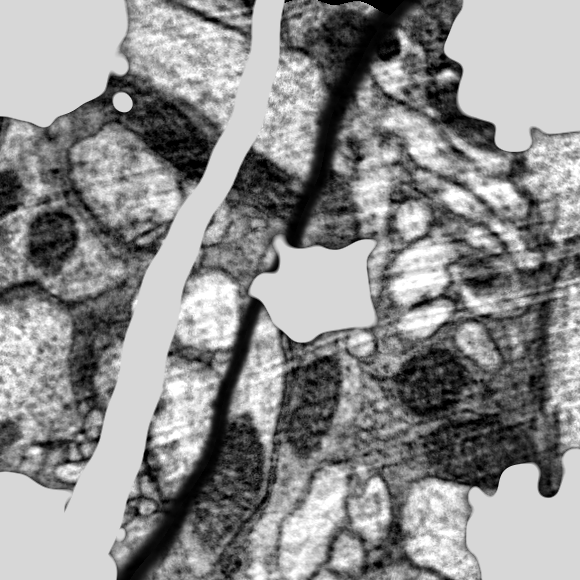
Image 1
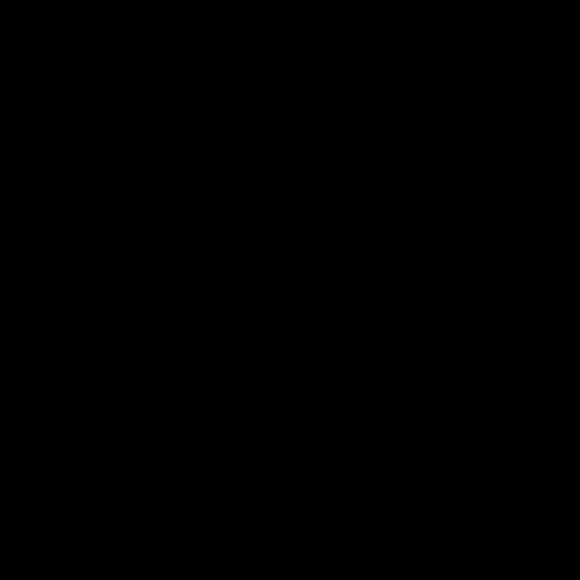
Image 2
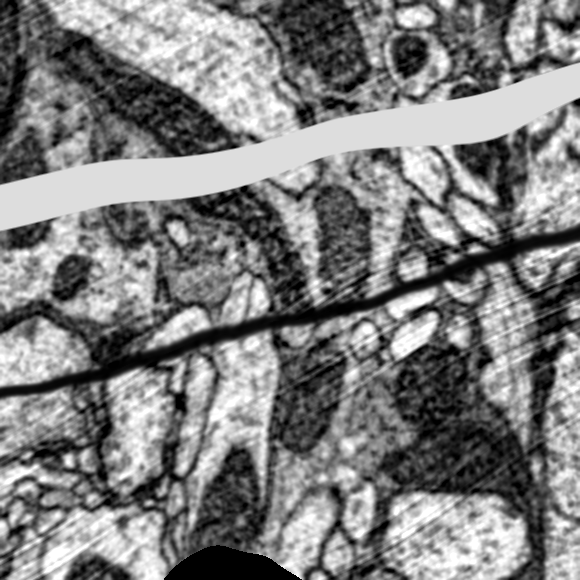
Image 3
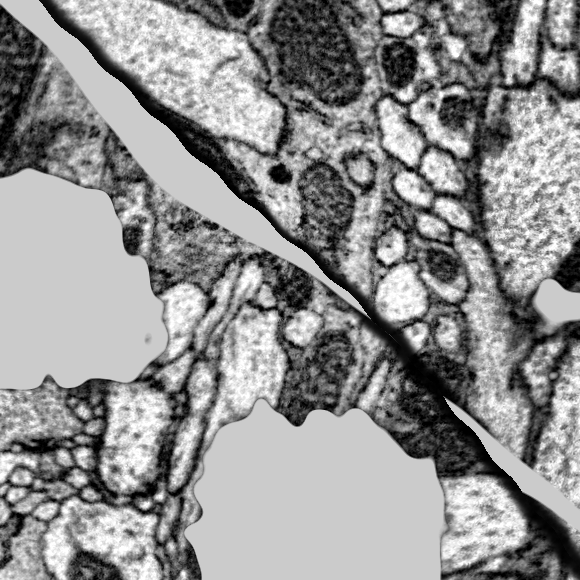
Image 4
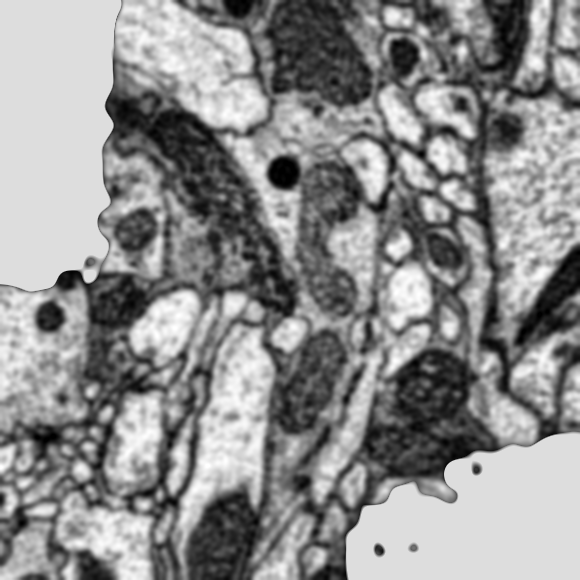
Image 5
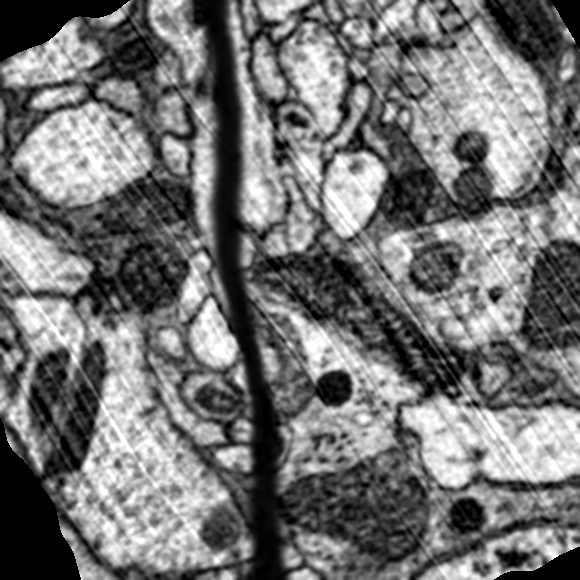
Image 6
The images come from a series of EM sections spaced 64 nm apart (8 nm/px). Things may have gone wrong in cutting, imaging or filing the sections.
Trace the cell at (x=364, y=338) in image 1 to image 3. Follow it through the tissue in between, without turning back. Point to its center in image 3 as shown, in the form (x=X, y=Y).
(x=367, y=342)

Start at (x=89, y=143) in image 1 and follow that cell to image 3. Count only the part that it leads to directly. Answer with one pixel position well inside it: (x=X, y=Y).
(x=177, y=229)

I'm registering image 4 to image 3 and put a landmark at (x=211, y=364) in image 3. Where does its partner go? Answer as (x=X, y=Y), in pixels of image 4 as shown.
(x=219, y=363)

